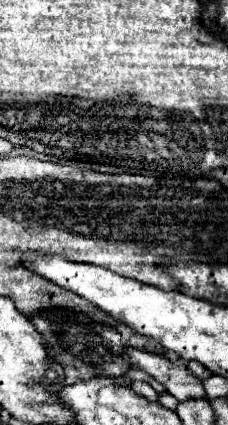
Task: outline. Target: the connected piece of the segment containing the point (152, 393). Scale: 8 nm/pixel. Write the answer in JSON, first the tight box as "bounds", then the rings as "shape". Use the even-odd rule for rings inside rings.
{"bounds":[130,382,158,402],"shape":[[[132,382],[130,388],[132,388],[136,394],[140,394],[140,396],[144,396],[144,398],[152,400],[152,402],[158,398],[156,390],[154,390],[150,384],[146,384],[146,382]]]}

